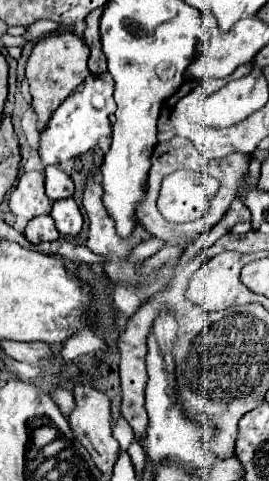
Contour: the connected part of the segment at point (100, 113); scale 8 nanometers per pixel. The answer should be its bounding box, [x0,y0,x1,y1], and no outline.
[40,72,116,166]

